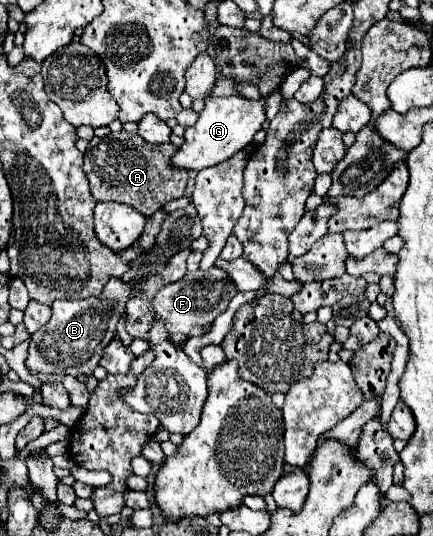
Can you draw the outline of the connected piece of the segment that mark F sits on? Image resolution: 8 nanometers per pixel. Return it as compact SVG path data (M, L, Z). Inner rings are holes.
M214 266L208 272L200 270L200 278L190 280L190 276L186 276L184 280L164 286L152 300L152 306L156 308L156 320L164 320L170 334L182 332L186 336L204 336L204 326L210 326L216 316L228 308L236 292L232 278L222 268Z

